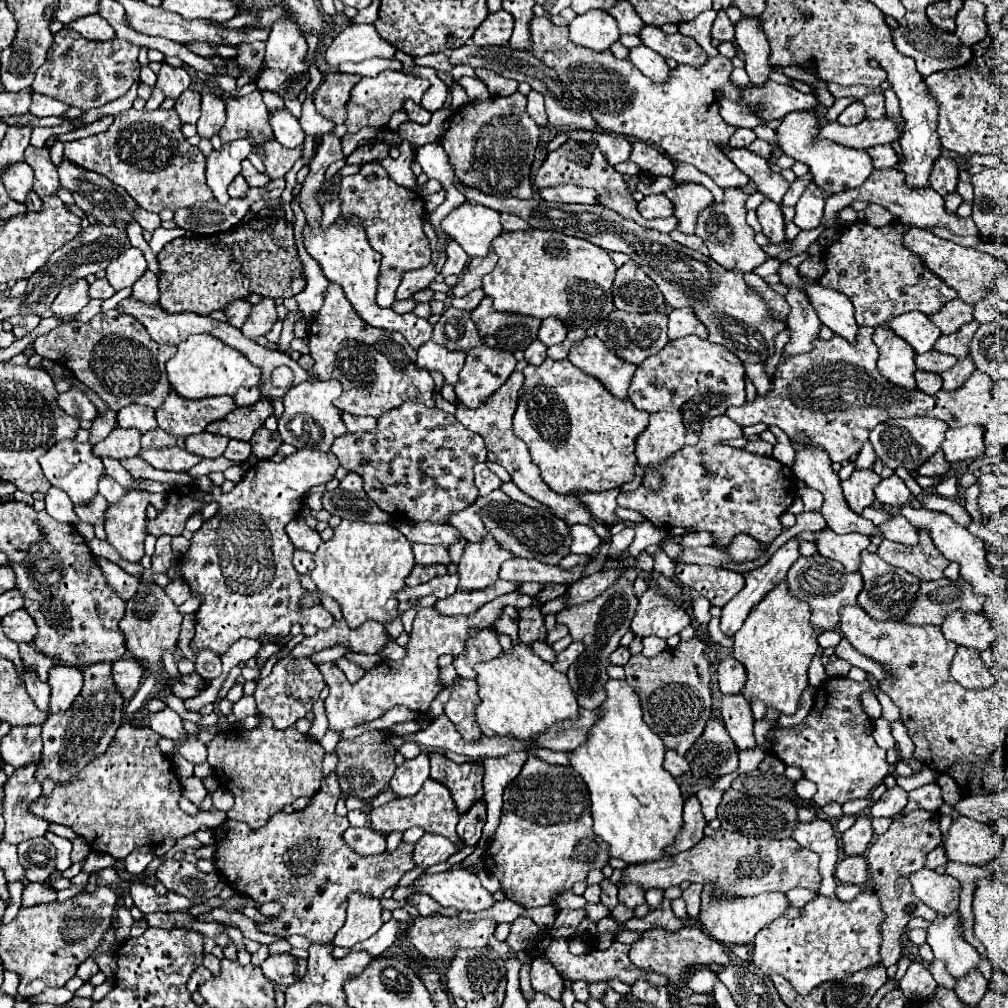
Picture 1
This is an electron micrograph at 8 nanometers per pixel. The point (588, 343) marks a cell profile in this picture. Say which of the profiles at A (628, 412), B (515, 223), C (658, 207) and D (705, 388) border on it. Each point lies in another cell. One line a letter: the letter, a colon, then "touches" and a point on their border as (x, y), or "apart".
A: touches (596, 378)
B: apart
C: apart
D: touches (630, 381)

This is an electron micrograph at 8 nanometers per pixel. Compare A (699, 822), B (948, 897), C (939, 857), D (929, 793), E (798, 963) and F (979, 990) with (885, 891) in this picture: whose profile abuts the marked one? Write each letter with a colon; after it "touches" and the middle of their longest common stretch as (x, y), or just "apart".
A: apart
B: touches (914, 893)
C: touches (929, 852)
D: touches (921, 809)
E: touches (880, 925)
F: apart

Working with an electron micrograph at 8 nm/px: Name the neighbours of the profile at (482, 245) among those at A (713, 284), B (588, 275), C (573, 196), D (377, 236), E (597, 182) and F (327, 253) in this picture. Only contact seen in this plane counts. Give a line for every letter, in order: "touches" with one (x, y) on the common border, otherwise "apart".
A: touches (484, 206)
B: touches (494, 238)
C: apart
D: apart
E: apart
F: apart

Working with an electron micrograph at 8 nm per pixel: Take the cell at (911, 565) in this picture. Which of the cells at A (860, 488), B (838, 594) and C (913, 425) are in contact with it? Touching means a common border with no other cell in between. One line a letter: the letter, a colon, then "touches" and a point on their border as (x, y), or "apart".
A: apart
B: apart
C: apart

